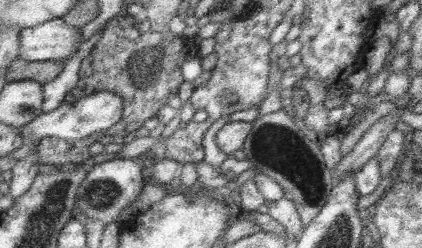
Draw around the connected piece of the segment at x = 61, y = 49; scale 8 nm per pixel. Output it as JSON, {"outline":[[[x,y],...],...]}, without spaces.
{"outline":[[[53,18],[19,31],[19,58],[27,62],[59,61],[81,44],[81,30]]]}

